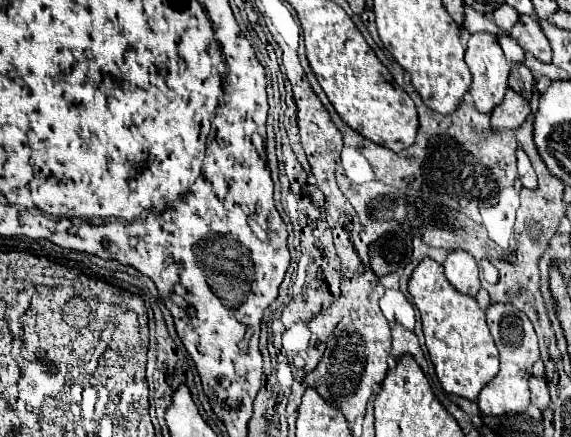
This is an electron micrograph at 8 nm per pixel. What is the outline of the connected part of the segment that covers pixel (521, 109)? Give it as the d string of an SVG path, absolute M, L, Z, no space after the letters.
M508 88L504 102L500 106L496 106L492 112L492 126L516 130L518 126L522 126L522 122L526 120L528 114L530 114L528 102L520 94L516 94L512 88Z

